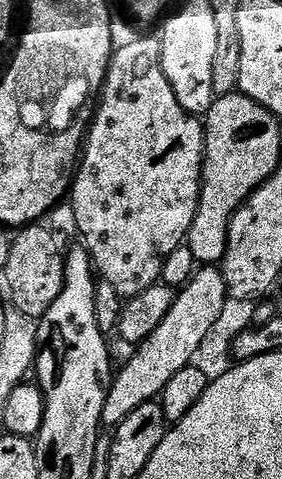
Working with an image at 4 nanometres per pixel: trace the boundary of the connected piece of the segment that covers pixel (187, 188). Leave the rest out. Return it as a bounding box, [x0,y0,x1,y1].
[72,37,206,297]

